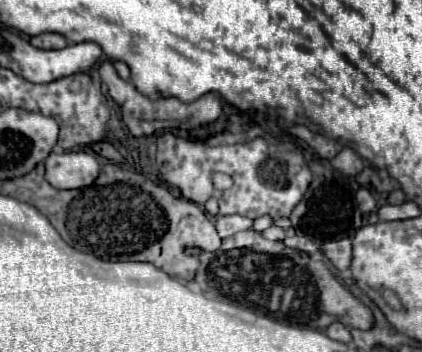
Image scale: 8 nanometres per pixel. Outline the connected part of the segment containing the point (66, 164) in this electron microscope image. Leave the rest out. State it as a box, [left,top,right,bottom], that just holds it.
[46,153,100,189]

